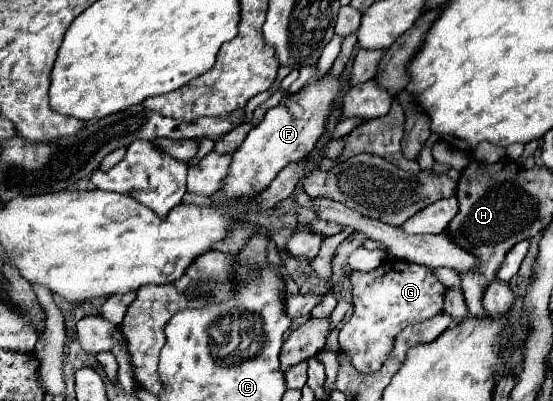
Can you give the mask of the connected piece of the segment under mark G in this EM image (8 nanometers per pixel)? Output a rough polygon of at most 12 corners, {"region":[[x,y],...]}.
{"region":[[386,259],[350,275],[354,313],[338,333],[360,373],[396,335],[442,311],[432,269]]}

